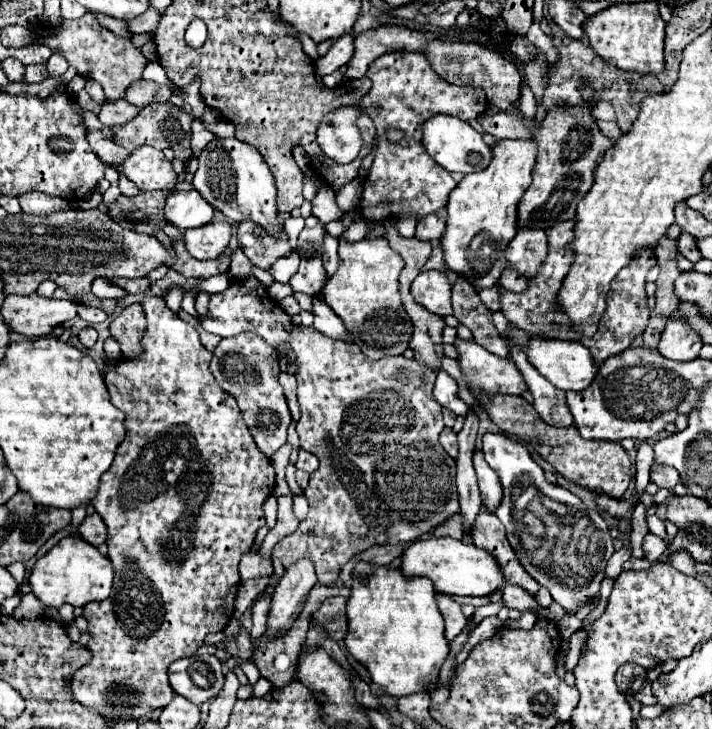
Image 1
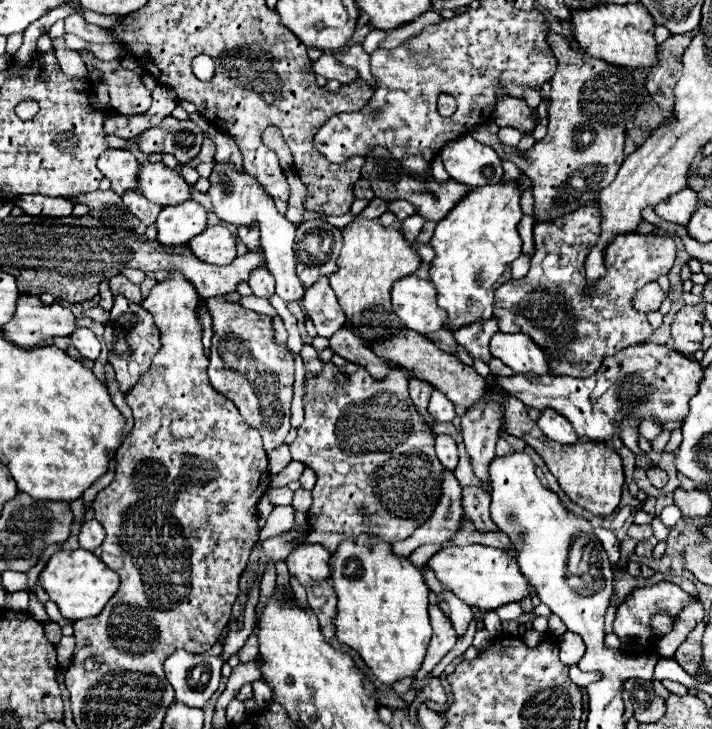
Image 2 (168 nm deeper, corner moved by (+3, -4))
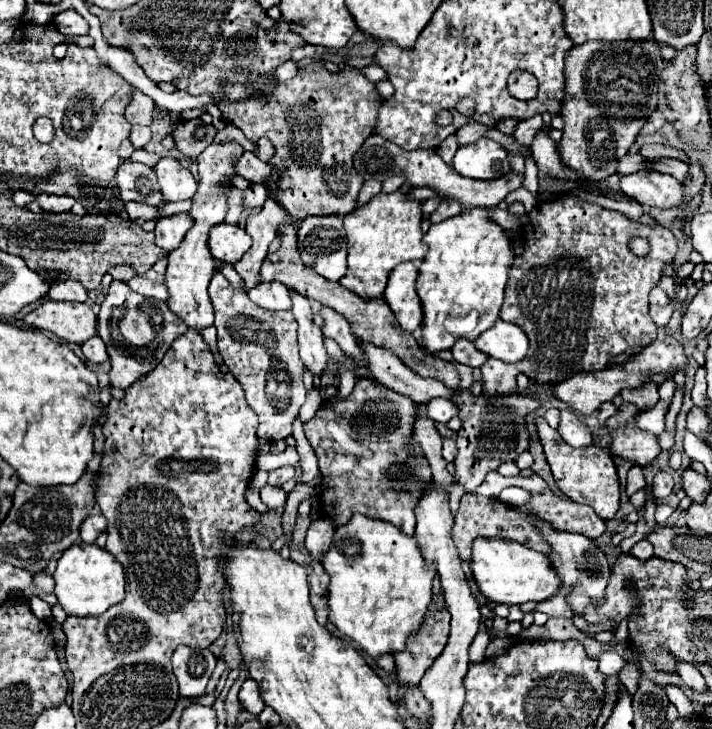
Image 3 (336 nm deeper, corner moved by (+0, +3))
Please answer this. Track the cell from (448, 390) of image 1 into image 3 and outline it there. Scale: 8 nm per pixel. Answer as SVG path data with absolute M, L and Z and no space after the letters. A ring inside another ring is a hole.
M441 397L437 401L429 401L427 405L427 417L435 423L447 423L455 415L457 415L457 407L451 401L445 401Z

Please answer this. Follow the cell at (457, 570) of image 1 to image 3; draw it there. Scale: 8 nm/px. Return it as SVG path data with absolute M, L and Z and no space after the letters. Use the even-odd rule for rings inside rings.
M479 537L473 541L473 561L469 563L481 593L493 603L523 605L527 601L547 601L559 591L559 577L543 553L537 553L521 543L501 539L501 537Z

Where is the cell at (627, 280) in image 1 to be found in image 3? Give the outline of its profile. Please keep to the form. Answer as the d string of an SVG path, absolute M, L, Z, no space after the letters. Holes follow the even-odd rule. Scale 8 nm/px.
M571 195L555 199L555 203L537 203L529 213L529 223L523 231L523 253L509 267L509 279L505 287L505 301L499 317L515 323L529 337L529 351L519 363L501 363L487 359L481 367L483 393L507 395L513 391L513 379L523 373L531 381L561 383L575 373L595 373L607 367L607 361L629 347L649 345L657 337L657 325L649 317L649 291L659 283L663 265L671 263L677 253L677 241L673 233L661 225L647 227L627 219L619 211L603 209L597 203L589 203ZM631 237L645 237L651 243L647 257L635 257L627 241Z

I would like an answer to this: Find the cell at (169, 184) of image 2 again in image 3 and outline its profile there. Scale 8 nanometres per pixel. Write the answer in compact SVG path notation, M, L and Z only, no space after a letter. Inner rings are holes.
M171 157L159 159L155 173L165 201L185 201L185 199L191 199L193 193L197 191L195 177L177 159L171 159Z

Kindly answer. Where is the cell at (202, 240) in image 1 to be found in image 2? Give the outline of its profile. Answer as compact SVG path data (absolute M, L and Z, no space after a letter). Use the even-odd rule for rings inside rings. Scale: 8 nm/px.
M226 224L206 228L186 246L198 260L206 264L230 264L236 258L236 238L226 228Z

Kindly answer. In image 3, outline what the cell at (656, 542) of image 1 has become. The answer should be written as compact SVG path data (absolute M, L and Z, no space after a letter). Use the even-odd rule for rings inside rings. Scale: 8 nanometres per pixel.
M641 539L639 543L635 543L635 545L631 547L629 555L633 555L633 557L639 559L639 561L647 561L649 557L653 557L653 547L651 547L645 539Z

